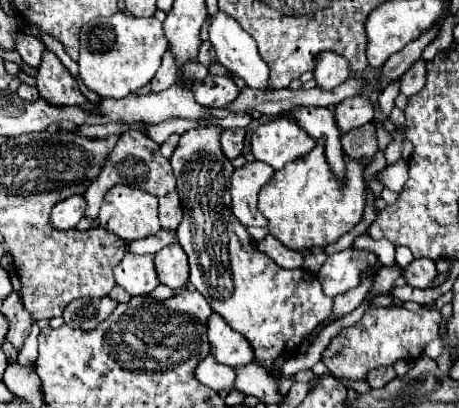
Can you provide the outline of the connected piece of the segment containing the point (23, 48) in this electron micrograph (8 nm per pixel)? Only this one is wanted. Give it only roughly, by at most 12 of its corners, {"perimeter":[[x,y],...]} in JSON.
{"perimeter":[[18,32],[18,54],[38,68],[46,46],[40,38]]}

